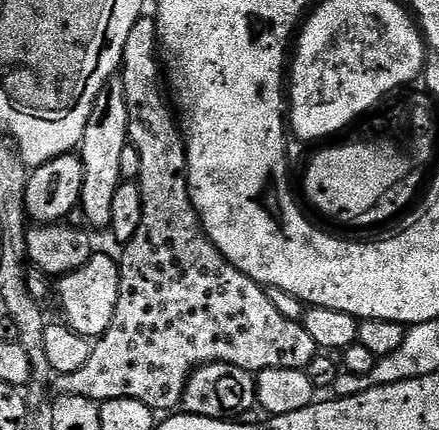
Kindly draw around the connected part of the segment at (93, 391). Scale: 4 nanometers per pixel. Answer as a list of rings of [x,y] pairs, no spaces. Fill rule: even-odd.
[[[143,16],[135,20],[127,35],[127,44],[123,44],[119,76],[127,96],[129,145],[139,152],[139,160],[143,164],[139,167],[137,177],[143,192],[143,220],[135,236],[124,243],[122,250],[125,251],[119,254],[119,305],[115,307],[115,320],[111,320],[111,328],[107,328],[105,335],[92,343],[87,364],[83,364],[79,372],[56,375],[56,393],[87,396],[87,400],[100,403],[124,398],[139,400],[155,412],[173,412],[180,407],[181,397],[193,371],[211,362],[226,362],[254,376],[271,368],[305,371],[319,353],[305,325],[283,316],[268,299],[266,287],[260,286],[251,280],[251,276],[239,272],[239,268],[230,264],[227,256],[215,248],[195,212],[189,191],[185,135],[181,133],[174,107],[163,89],[156,17]]]

